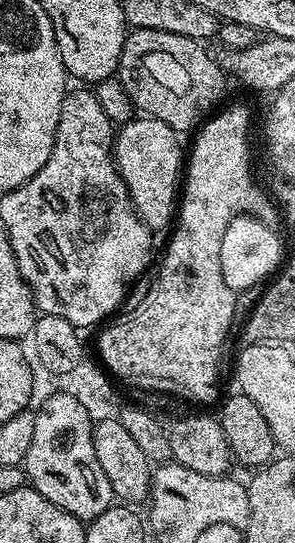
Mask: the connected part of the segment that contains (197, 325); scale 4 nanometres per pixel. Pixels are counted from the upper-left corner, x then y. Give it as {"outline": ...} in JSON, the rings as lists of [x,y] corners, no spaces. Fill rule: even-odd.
{"outline":[[[226,107],[217,110],[195,132],[192,151],[190,147],[186,155],[186,178],[182,183],[178,214],[174,219],[176,232],[168,243],[168,252],[160,263],[156,280],[137,301],[132,316],[117,323],[109,322],[100,340],[96,339],[94,343],[95,350],[100,350],[99,362],[109,376],[117,380],[125,379],[144,391],[169,391],[172,395],[181,395],[196,403],[215,404],[221,398],[220,358],[224,355],[224,342],[235,324],[235,297],[228,294],[220,277],[218,252],[222,250],[222,232],[232,209],[261,205],[257,180],[252,180],[252,147],[248,144],[248,126],[252,123],[252,115],[244,107]]]}

